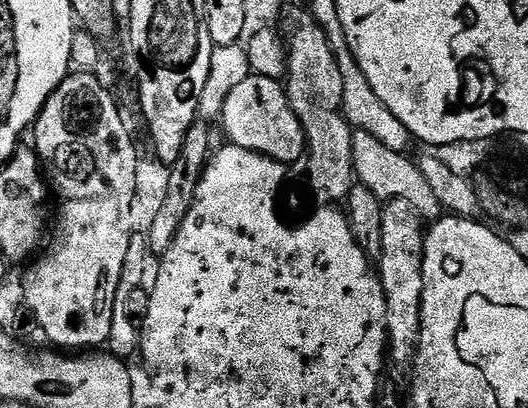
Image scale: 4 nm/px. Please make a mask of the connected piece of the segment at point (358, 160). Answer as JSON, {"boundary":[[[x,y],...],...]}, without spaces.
{"boundary":[[[353,131],[353,170],[355,179],[375,194],[382,202],[403,200],[411,205],[421,219],[434,222],[441,217],[442,207],[434,196],[430,184],[420,173],[419,163],[402,152],[395,152],[378,142],[374,136],[361,131]]]}

